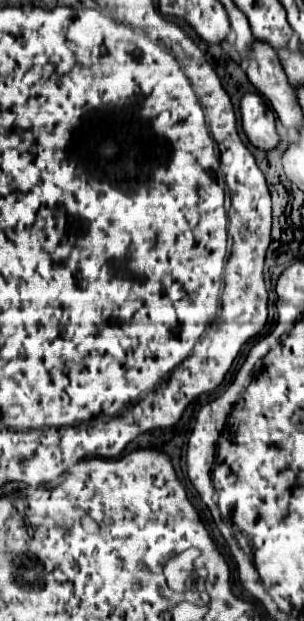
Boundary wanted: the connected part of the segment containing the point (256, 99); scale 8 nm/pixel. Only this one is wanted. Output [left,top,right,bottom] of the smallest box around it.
[240,94,280,152]

